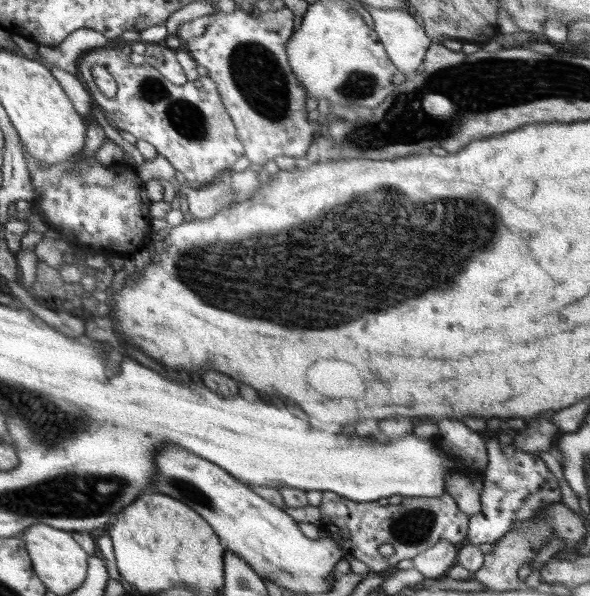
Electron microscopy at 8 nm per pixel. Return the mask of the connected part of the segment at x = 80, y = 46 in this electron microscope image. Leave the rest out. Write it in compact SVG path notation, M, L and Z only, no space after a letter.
M90 28L79 29L65 38L60 45L38 45L38 62L51 69L59 66L66 72L77 75L79 60L89 51L102 48L107 38Z

